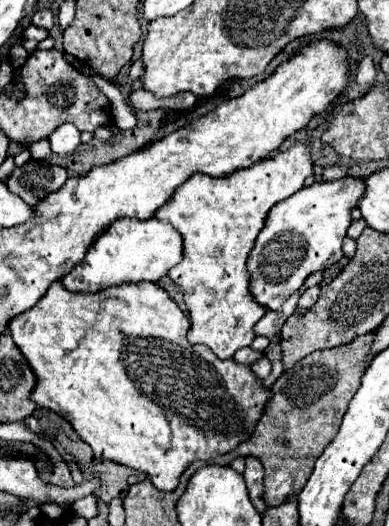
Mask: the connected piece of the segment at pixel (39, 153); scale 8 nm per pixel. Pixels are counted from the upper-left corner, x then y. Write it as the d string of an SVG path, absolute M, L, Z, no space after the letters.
M44 139L44 141L34 141L32 145L28 145L28 151L30 151L30 155L32 155L34 159L46 159L46 157L52 153L46 139Z

